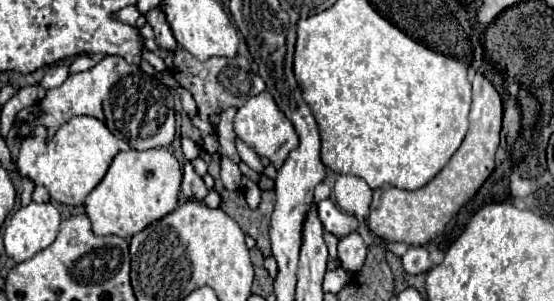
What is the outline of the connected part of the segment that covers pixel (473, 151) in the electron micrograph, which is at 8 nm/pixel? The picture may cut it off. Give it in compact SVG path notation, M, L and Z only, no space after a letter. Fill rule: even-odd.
M476 74L472 82L470 130L462 146L456 150L450 162L440 170L440 174L424 188L414 192L398 190L392 186L374 190L368 228L386 242L404 242L408 246L428 244L434 236L438 236L444 230L444 226L458 214L458 210L478 192L478 188L494 172L494 154L500 144L501 127L501 97L482 74Z

